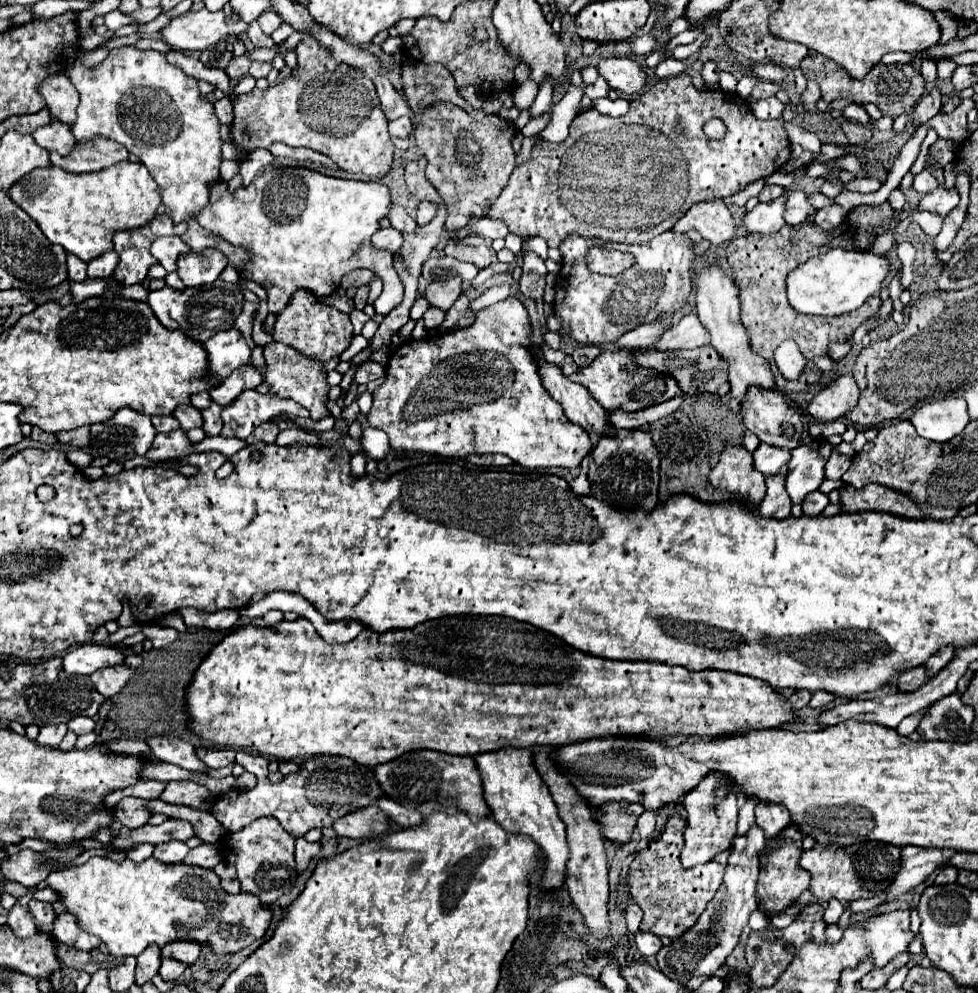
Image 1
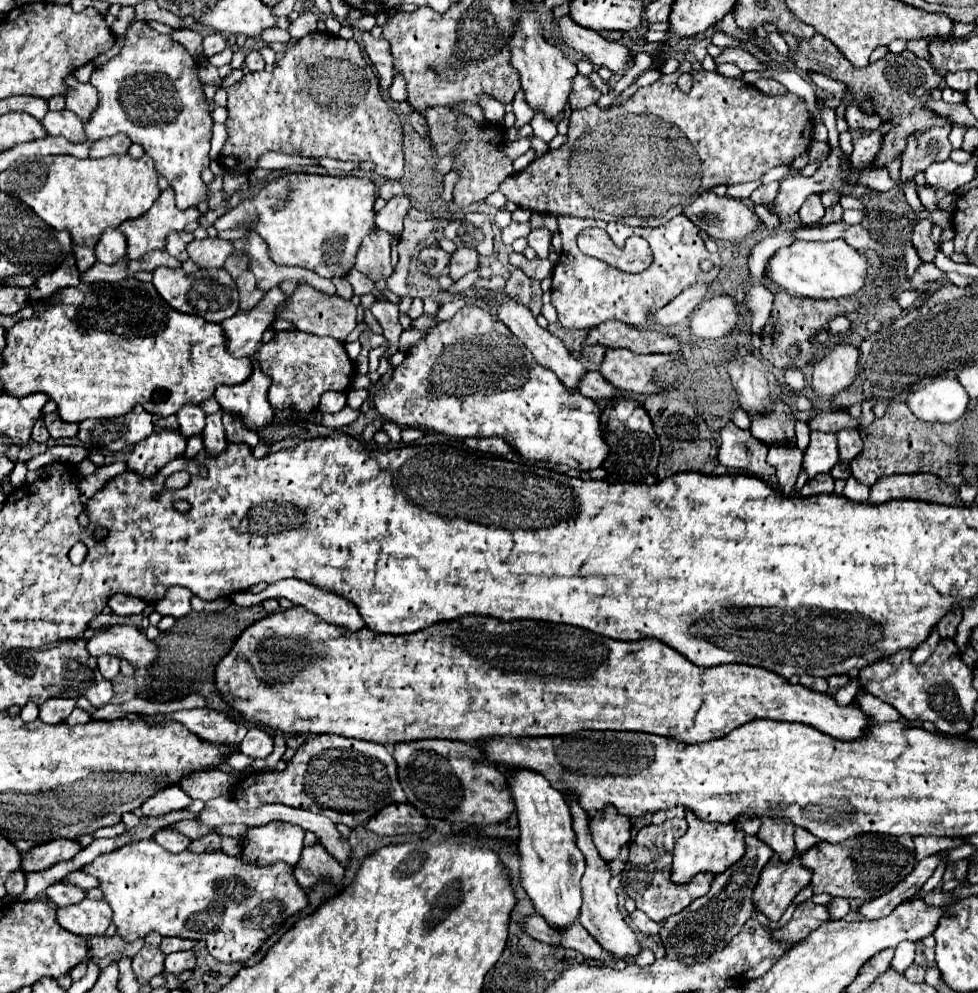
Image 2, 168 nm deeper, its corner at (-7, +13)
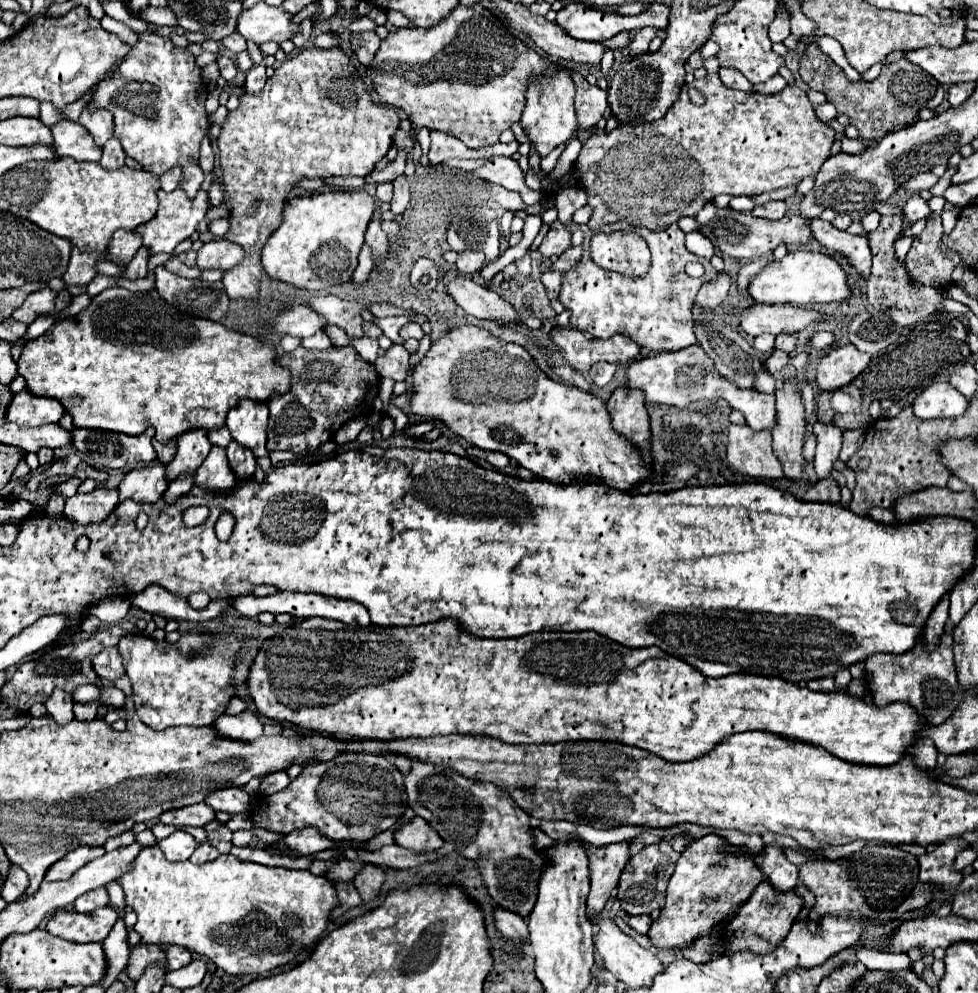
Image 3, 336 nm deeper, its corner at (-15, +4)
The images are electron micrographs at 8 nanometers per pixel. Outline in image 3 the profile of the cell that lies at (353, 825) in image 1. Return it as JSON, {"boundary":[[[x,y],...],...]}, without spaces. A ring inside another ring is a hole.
{"boundary":[[[416,815],[410,821],[400,823],[400,827],[394,833],[394,843],[414,853],[428,853],[442,847],[442,837],[426,819]]]}

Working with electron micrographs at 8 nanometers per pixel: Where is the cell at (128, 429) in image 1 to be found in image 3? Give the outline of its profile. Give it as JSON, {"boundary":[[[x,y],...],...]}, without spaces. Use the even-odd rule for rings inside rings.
{"boundary":[[[148,427],[142,435],[110,433],[102,429],[74,429],[74,447],[82,455],[82,459],[96,469],[130,469],[136,465],[146,465],[156,459],[152,437],[154,437],[152,427]]]}

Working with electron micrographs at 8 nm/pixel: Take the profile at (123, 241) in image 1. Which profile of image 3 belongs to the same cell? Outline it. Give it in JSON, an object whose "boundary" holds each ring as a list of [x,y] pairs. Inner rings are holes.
{"boundary":[[[160,189],[158,199],[160,199],[160,207],[158,207],[156,217],[152,221],[136,227],[136,233],[142,235],[144,247],[150,251],[150,255],[156,255],[156,253],[170,255],[178,247],[178,243],[188,239],[198,229],[198,223],[204,219],[204,215],[208,211],[208,195],[206,195],[206,191],[200,191],[200,193],[196,193],[194,201],[190,201],[182,189],[174,189],[172,193],[166,193]]]}

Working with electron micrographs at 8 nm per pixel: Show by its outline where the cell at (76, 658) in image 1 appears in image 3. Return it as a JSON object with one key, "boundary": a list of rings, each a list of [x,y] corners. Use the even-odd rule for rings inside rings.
{"boundary":[[[202,629],[202,635],[192,631],[190,657],[182,655],[178,645],[168,641],[154,641],[132,633],[120,637],[116,647],[126,667],[126,675],[134,681],[136,713],[148,727],[162,731],[176,725],[210,725],[224,713],[234,695],[230,679],[234,675],[234,653],[240,647],[242,631],[218,629],[216,633],[220,635],[218,647],[216,639],[210,639],[206,629]],[[136,695],[140,699],[136,699]]]}

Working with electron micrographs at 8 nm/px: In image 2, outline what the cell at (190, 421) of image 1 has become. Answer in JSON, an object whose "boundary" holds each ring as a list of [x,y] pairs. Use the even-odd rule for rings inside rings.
{"boundary":[[[182,406],[176,418],[178,418],[178,432],[184,434],[184,438],[198,436],[204,430],[206,414],[202,412],[200,406]]]}

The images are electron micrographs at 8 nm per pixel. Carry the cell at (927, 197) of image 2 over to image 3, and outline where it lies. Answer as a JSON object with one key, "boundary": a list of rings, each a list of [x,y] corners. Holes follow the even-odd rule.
{"boundary":[[[935,212],[929,215],[924,231],[914,239],[904,261],[908,275],[912,275],[912,279],[922,285],[940,287],[952,281],[954,263],[946,259],[938,247],[938,239],[942,235],[938,231],[944,231],[943,226],[932,226],[932,223],[941,223],[940,216],[941,213]]]}

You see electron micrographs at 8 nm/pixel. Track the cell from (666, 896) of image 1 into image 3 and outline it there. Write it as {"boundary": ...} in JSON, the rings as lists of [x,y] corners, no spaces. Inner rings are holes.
{"boundary":[[[682,833],[682,835],[670,837],[670,839],[660,839],[660,843],[652,843],[648,847],[644,847],[640,853],[630,857],[626,869],[622,871],[620,883],[618,883],[618,899],[622,901],[622,907],[628,915],[650,915],[652,911],[664,907],[666,885],[672,877],[676,859],[688,847],[690,841],[692,841],[692,837]]]}

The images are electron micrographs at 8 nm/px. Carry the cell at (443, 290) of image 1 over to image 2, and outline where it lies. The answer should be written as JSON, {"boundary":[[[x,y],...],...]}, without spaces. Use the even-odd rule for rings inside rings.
{"boundary":[[[460,248],[460,250],[456,250],[452,254],[452,260],[450,260],[448,268],[450,268],[452,280],[462,278],[470,270],[476,270],[478,268],[478,254],[476,254],[476,250],[472,250],[472,248]]]}

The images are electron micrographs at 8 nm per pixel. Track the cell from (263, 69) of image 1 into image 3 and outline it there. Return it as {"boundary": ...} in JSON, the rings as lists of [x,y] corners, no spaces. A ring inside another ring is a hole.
{"boundary":[[[256,65],[256,67],[252,67],[248,71],[244,87],[246,87],[248,93],[256,93],[256,91],[260,91],[264,87],[264,83],[266,83],[266,67],[264,65]]]}

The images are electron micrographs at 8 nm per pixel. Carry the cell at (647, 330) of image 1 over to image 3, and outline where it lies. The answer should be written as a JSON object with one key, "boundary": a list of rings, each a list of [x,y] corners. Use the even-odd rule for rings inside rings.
{"boundary":[[[720,273],[718,279],[714,279],[714,281],[700,287],[694,303],[700,309],[714,309],[726,299],[728,289],[730,289],[730,277],[726,273]]]}

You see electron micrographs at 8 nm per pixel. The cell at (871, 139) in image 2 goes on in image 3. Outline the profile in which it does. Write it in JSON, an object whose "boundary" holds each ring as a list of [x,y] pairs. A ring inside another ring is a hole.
{"boundary":[[[842,139],[842,153],[850,153],[850,155],[860,155],[866,151],[866,143],[860,139]]]}

